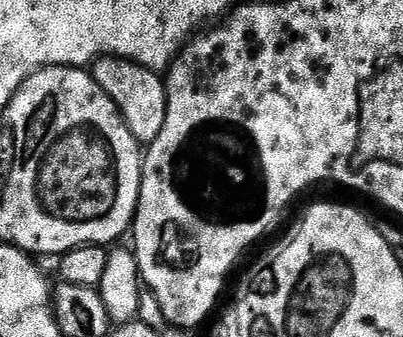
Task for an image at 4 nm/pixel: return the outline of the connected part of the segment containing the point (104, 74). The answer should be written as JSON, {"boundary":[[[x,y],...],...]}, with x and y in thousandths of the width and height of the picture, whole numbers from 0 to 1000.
{"boundary":[[[248,169],[231,184],[228,214],[238,246],[268,270],[268,282],[288,306],[305,353],[318,365],[318,389],[355,436],[367,436],[397,401],[412,350],[412,246],[385,208],[360,205],[335,181],[315,181],[308,169]]]}

